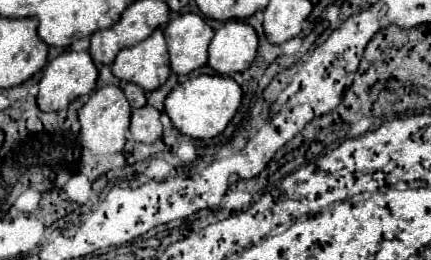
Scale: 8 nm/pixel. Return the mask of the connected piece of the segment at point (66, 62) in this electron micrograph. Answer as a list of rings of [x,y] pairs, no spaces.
[[[87,51],[61,53],[43,67],[43,77],[37,91],[39,111],[65,109],[75,97],[93,89],[97,69]]]

